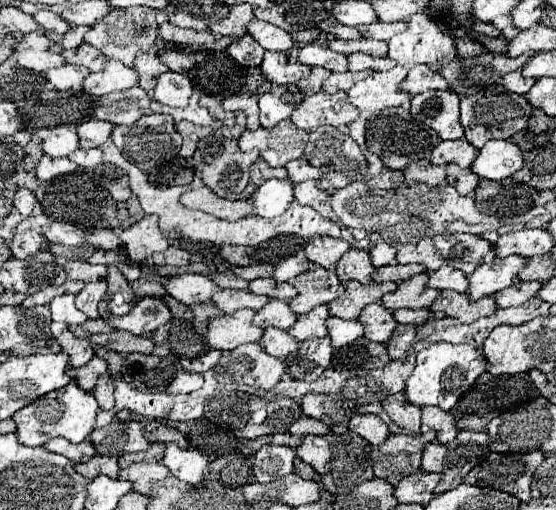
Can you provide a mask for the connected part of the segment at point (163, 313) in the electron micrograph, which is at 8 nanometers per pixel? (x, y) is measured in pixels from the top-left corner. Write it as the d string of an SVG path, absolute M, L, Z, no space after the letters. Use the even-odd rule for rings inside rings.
M143 297L139 299L125 317L113 317L107 311L107 301L99 303L101 317L115 329L123 329L135 335L149 335L159 325L165 325L171 319L171 309L159 297Z

